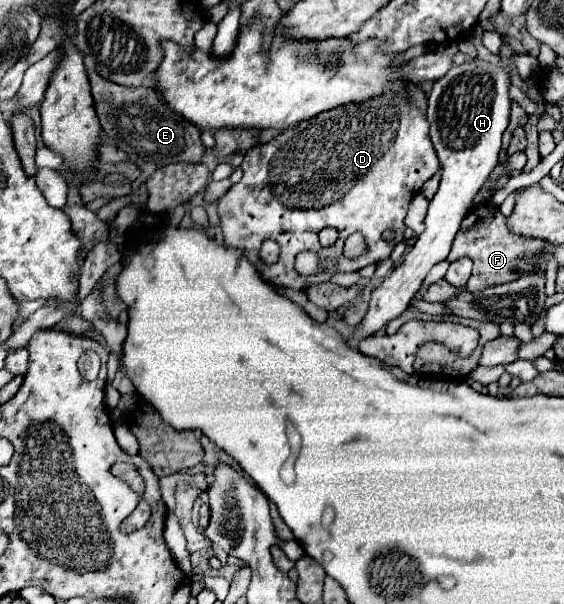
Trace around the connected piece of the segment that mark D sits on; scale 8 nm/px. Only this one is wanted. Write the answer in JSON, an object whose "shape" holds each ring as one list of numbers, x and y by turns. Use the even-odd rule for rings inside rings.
{"shape":[[409,88,409,102,403,94,385,94,381,98,373,98,363,102,361,106,341,106,341,110,327,110,309,122,301,122,295,128,283,130,271,142,253,146,245,152,245,160,241,164,243,178,233,184,227,194,219,200,219,218,223,228,223,238,227,246,239,248,247,254,247,258,257,266,261,276,277,288,295,288,305,290,313,284,329,282,337,272,355,272,367,264,377,264,391,256,393,248,403,242,405,232,405,216,413,196,421,190,421,186,439,172,439,160,433,150,429,138,429,122,427,122,427,98,421,88],[333,226,339,230,339,240,323,248,319,244,317,234],[387,228,395,228,395,242,385,242,381,234],[353,232,361,232,367,238,369,252,359,260,345,260,341,250,347,236],[271,238,281,246,279,260,275,264,265,264,259,258,259,244],[303,250,315,250,321,260,325,272,319,276,301,276,295,272,295,256]]}

